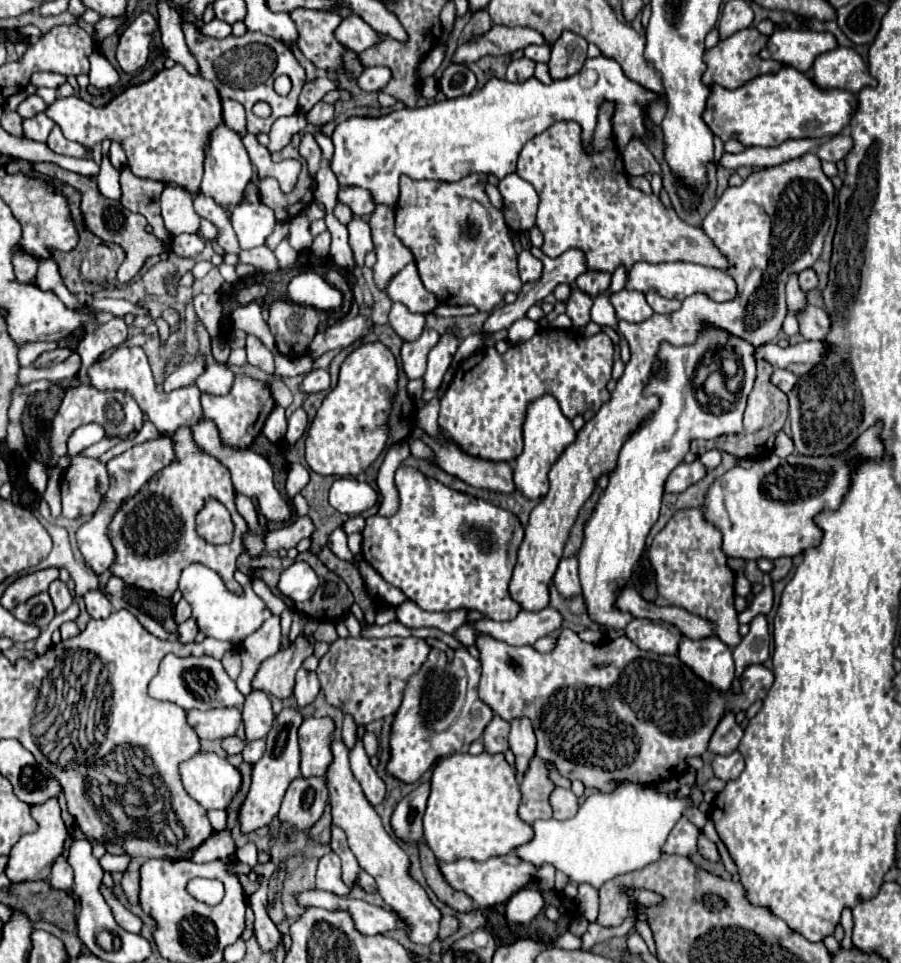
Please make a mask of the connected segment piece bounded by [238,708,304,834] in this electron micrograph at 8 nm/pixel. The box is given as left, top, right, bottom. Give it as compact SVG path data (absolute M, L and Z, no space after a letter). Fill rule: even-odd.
M282 708L282 712L276 716L272 730L266 736L266 752L264 756L254 764L252 772L252 786L248 790L248 796L240 808L240 824L242 832L254 832L262 826L268 826L272 818L280 810L280 802L294 778L300 776L300 746L298 746L298 728L304 722L304 716L298 708Z

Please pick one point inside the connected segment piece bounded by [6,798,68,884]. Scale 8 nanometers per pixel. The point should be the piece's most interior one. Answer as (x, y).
(32, 857)

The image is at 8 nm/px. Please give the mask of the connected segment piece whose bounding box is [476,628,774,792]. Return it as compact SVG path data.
M564 628L562 634L558 636L556 648L550 650L550 652L546 652L546 654L540 654L532 646L510 646L510 644L492 640L490 636L478 636L476 646L480 650L480 662L482 662L480 698L500 718L504 718L508 722L512 718L522 718L522 716L526 716L526 718L532 720L532 726L534 726L534 732L536 732L536 738L538 738L538 752L530 760L530 772L540 776L540 762L550 760L550 762L554 762L554 766L558 768L558 772L564 778L568 778L568 780L580 780L586 788L596 788L596 790L604 790L604 792L606 790L612 790L610 788L610 782L618 782L618 780L632 780L632 782L638 782L638 784L656 784L660 778L666 778L668 780L668 778L682 776L688 770L686 758L690 758L690 756L702 756L706 752L708 740L710 740L712 732L716 730L718 722L722 720L722 716L728 714L728 712L734 712L736 714L740 710L750 708L756 700L762 700L768 694L768 690L770 690L770 686L774 682L774 674L766 666L746 666L744 672L742 672L742 676L740 676L740 692L738 694L734 694L732 690L722 692L722 690L716 690L714 686L710 686L708 682L704 682L702 678L698 678L686 664L682 664L678 660L678 656L660 656L660 654L654 654L654 652L644 652L634 642L630 642L626 636L616 636L612 640L602 642L602 644L588 644L588 642L580 640L574 630L568 630L568 628Z

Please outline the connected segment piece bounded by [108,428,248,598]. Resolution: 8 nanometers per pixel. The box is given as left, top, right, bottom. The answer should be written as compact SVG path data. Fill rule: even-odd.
M180 428L174 434L174 446L176 446L176 462L164 468L156 476L158 488L152 494L154 502L144 502L146 510L144 506L142 510L138 510L138 514L140 512L146 514L136 516L136 510L132 510L132 522L128 522L128 528L118 528L118 512L116 512L112 524L108 526L108 538L116 552L116 562L112 564L110 572L112 576L122 578L130 586L154 592L156 596L162 598L172 598L172 594L178 590L178 580L182 570L188 564L200 562L210 570L214 570L230 592L240 594L244 590L234 580L234 572L236 572L236 558L244 552L244 534L248 532L248 524L234 506L234 486L230 480L230 472L216 458L208 456L194 444L188 428ZM210 498L224 504L232 514L234 538L230 544L222 546L208 544L196 532L196 514L200 512L202 504Z

